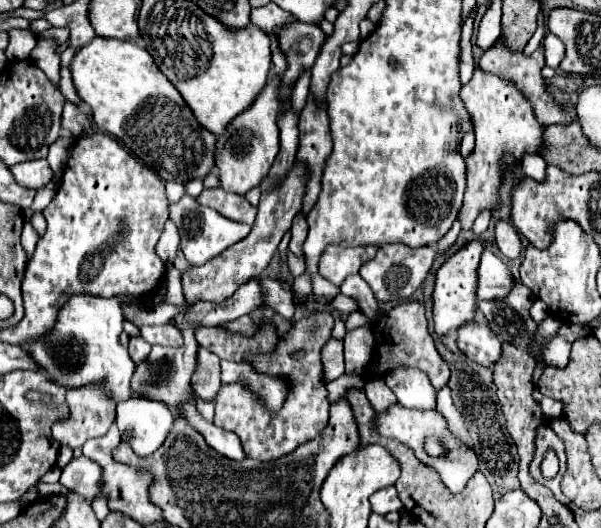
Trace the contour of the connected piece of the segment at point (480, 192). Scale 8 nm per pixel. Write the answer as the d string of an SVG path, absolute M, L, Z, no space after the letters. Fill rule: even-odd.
M475 68L473 78L461 88L459 94L473 120L475 132L475 148L465 158L467 188L463 208L459 210L461 230L471 230L481 210L495 212L499 208L499 186L505 178L505 168L513 168L515 162L521 162L525 154L541 154L545 140L543 126L537 122L531 102L517 90L513 82Z

